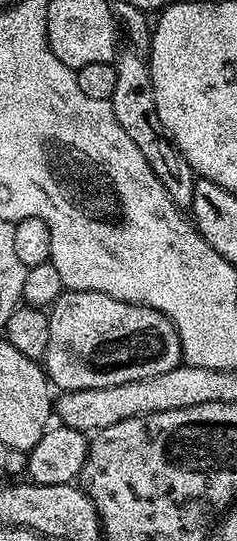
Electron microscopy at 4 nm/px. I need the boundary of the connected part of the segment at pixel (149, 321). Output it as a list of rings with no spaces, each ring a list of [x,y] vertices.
[[[94,291],[61,292],[48,308],[51,338],[47,341],[47,353],[43,360],[45,374],[50,384],[61,391],[75,389],[103,389],[111,385],[123,385],[127,381],[139,381],[143,377],[155,377],[182,366],[183,340],[175,325],[163,313],[139,303],[119,301],[107,293]]]

